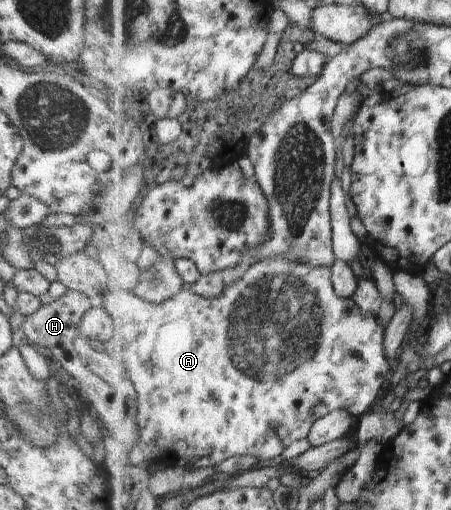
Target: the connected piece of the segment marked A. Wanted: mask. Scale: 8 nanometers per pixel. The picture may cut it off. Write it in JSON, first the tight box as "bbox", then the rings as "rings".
{"bbox":[98,257,395,476],"rings":[[[279,257],[278,259],[266,260],[257,263],[255,266],[253,266],[253,268],[251,268],[249,273],[245,273],[245,276],[241,281],[238,282],[237,285],[233,285],[230,289],[227,289],[226,293],[222,297],[207,298],[203,295],[197,294],[191,289],[191,287],[187,287],[184,288],[177,297],[170,298],[169,301],[165,301],[161,304],[143,300],[143,298],[137,296],[133,291],[112,290],[111,288],[107,288],[107,290],[104,291],[98,302],[101,304],[101,307],[103,307],[109,313],[109,316],[114,322],[114,335],[110,338],[110,343],[113,345],[113,348],[109,352],[109,355],[111,358],[117,358],[118,362],[122,362],[123,358],[125,358],[128,368],[128,377],[135,383],[139,393],[139,412],[136,421],[140,426],[140,433],[142,435],[140,436],[140,443],[135,449],[132,450],[132,453],[130,454],[130,462],[133,467],[133,471],[137,476],[139,476],[141,471],[146,466],[151,465],[152,462],[155,465],[162,464],[163,466],[167,467],[172,466],[185,467],[186,469],[202,469],[209,468],[210,466],[219,466],[222,462],[225,462],[232,456],[234,457],[237,455],[253,455],[260,458],[261,461],[265,459],[273,460],[273,458],[279,458],[279,456],[281,456],[281,452],[285,452],[289,444],[293,444],[293,442],[297,442],[297,440],[301,440],[301,438],[309,438],[314,424],[318,420],[321,420],[321,418],[331,414],[331,411],[347,409],[350,410],[357,417],[357,419],[360,419],[365,412],[369,412],[371,408],[373,409],[376,406],[375,402],[377,402],[379,398],[383,398],[383,390],[390,390],[390,380],[395,370],[395,362],[391,362],[391,358],[389,358],[388,354],[386,353],[386,326],[383,324],[383,322],[381,322],[377,315],[365,313],[364,310],[357,304],[354,297],[344,299],[337,294],[337,291],[333,286],[332,270],[330,268],[331,267],[314,267],[305,263],[299,263],[298,261],[288,261],[286,258]]]}

